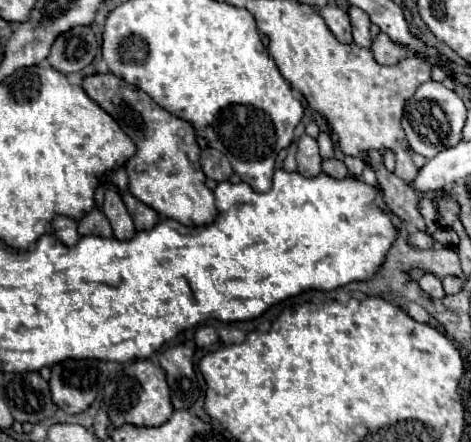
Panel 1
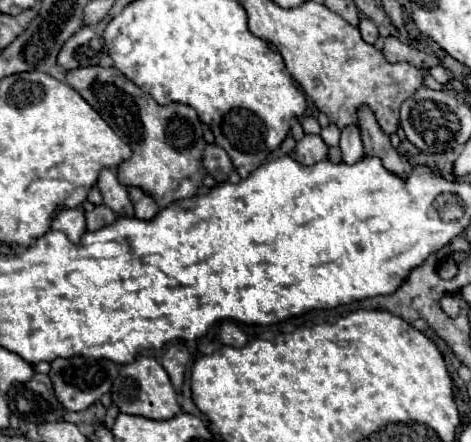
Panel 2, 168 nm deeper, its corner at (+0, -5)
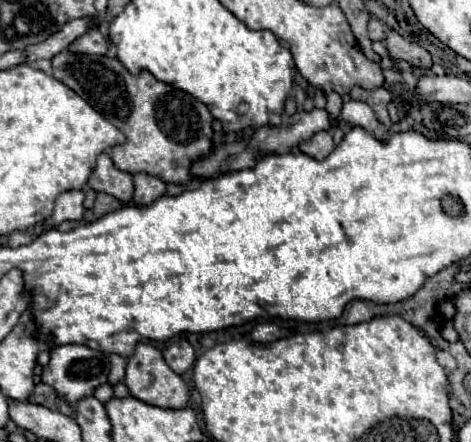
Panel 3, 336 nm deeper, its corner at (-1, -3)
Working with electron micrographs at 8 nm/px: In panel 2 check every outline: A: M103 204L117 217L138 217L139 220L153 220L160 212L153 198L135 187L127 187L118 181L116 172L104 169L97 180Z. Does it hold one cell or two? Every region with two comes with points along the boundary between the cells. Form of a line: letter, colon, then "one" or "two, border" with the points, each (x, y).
A: two, border (127, 187), (126, 190), (135, 216)

